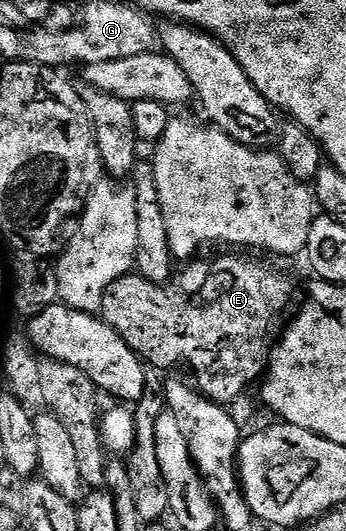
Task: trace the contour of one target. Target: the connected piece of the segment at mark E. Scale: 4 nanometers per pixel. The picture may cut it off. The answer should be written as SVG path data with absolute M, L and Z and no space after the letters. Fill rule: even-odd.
M232 254L236 255L226 255L213 263L193 262L189 271L181 275L179 272L165 284L151 283L138 273L124 275L106 289L99 309L104 322L119 333L145 364L176 367L188 363L195 386L207 399L221 405L232 405L252 382L255 384L265 374L274 344L286 327L284 314L292 303L292 283L282 272L275 271L268 263L247 259L244 256L247 254Z

